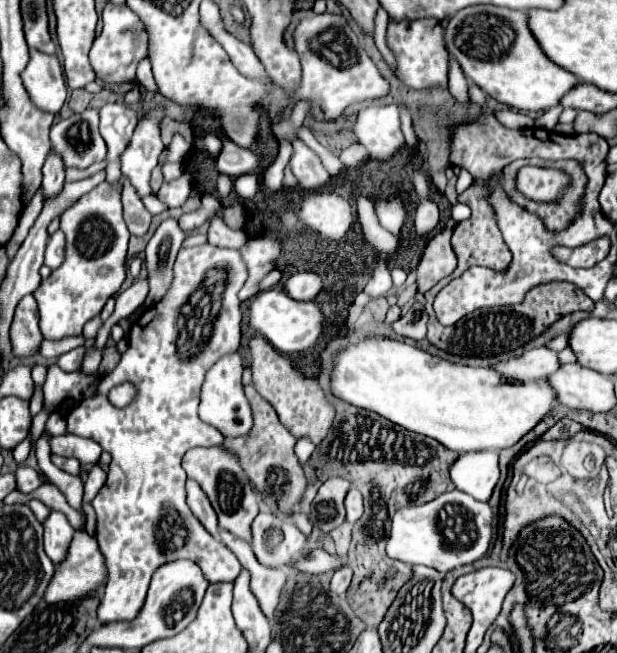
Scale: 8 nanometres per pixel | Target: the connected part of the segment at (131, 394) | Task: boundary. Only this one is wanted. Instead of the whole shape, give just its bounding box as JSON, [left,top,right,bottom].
[109,382,137,408]

